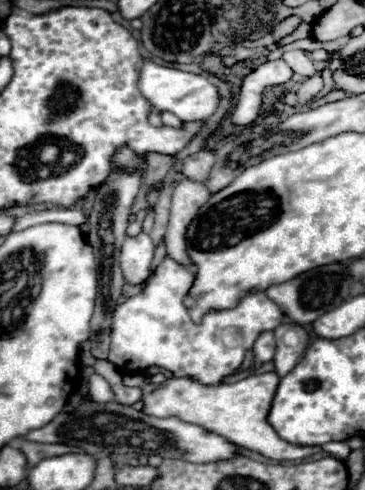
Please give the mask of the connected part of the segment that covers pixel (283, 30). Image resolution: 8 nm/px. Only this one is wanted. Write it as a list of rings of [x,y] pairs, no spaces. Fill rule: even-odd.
[[[290,16],[290,18],[286,18],[286,20],[282,20],[276,28],[274,28],[274,38],[276,38],[276,42],[278,40],[282,40],[284,36],[288,36],[288,34],[292,34],[296,28],[298,28],[298,24],[300,24],[302,20],[298,18],[298,16]]]

